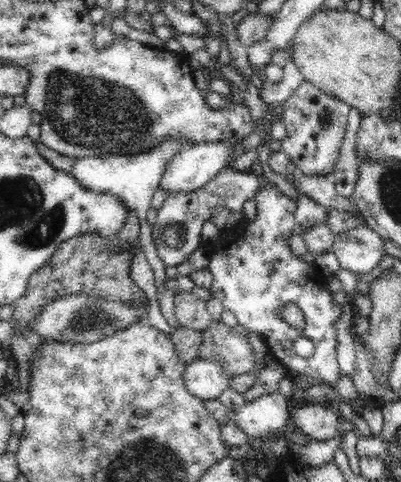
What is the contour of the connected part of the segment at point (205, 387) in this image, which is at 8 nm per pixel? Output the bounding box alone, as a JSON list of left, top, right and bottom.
[186,359,232,400]

